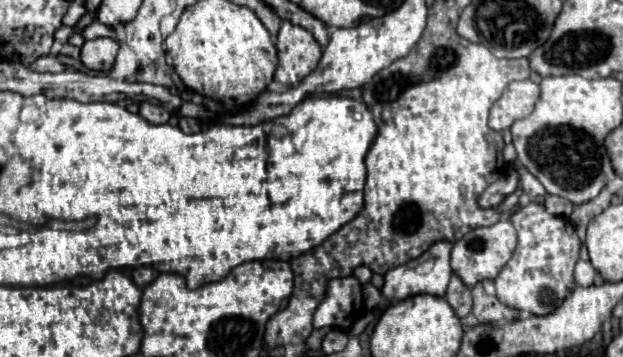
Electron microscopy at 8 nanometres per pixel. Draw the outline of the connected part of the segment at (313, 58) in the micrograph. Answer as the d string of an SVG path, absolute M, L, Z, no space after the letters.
M284 20L276 40L280 66L276 68L274 80L286 86L296 86L306 78L320 62L322 48L314 36L302 26L294 26Z

